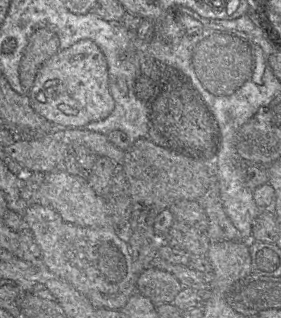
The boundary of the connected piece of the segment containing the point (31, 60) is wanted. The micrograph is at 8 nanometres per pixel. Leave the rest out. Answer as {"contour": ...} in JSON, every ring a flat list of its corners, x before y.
{"contour":[[44,27,37,29,30,37,20,62,20,81,29,92,42,66,60,51,58,35,51,29]]}

